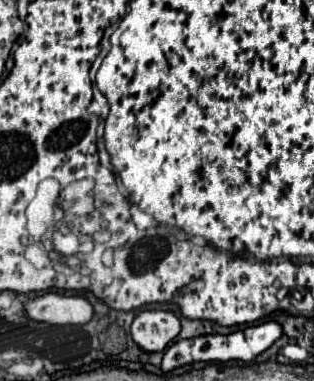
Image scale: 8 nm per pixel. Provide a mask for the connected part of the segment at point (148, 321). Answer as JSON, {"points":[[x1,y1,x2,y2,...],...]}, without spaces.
{"points":[[143,310,131,324,133,340,147,352,161,352,177,338,181,322,171,310]]}

